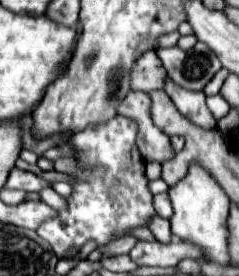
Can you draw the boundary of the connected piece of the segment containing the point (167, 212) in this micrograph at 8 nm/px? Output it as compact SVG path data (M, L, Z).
M156 194L156 196L154 196L154 208L156 208L158 216L170 218L170 216L172 216L172 204L170 204L168 194Z

